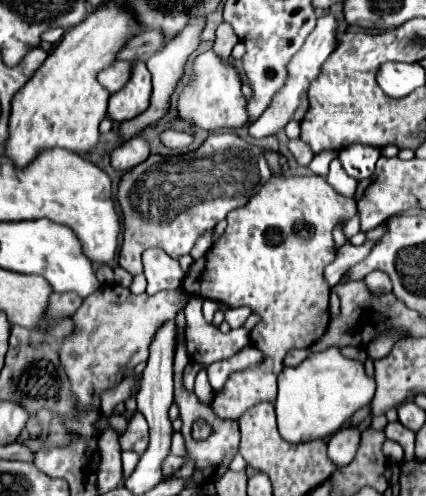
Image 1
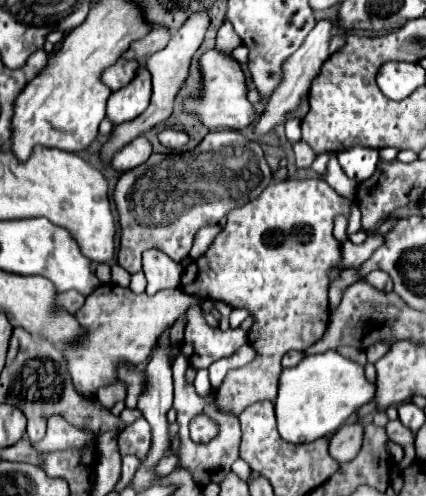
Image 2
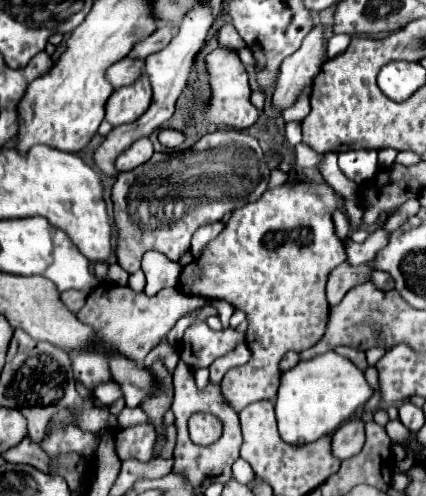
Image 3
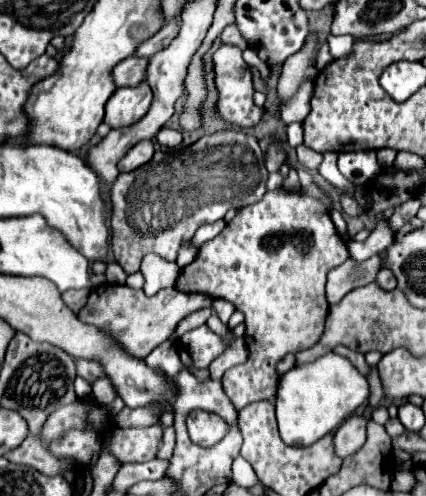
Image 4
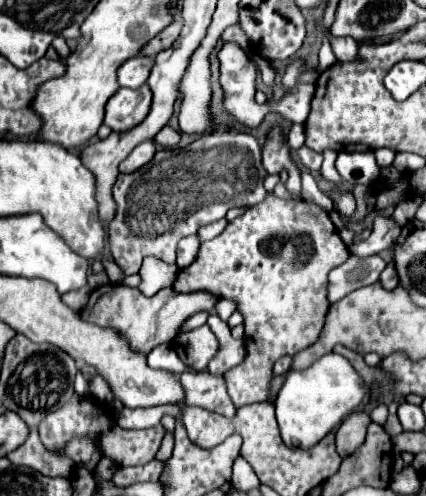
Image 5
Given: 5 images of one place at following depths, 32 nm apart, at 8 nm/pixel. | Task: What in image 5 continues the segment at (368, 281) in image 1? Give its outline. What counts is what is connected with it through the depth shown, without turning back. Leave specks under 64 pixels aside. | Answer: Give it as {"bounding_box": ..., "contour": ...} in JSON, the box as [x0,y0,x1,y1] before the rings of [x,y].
{"bounding_box":[378,264,398,290],"contour":[[[388,264],[382,274],[380,274],[380,280],[378,280],[386,290],[394,290],[398,286],[398,280],[396,280],[396,272],[392,272],[392,264]]]}

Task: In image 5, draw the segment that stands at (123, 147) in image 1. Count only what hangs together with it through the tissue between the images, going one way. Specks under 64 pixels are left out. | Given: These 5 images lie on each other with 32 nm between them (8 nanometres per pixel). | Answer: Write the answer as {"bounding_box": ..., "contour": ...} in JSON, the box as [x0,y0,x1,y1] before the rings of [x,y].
{"bounding_box":[120,140,156,172],"contour":[[[146,140],[146,142],[138,144],[138,146],[128,154],[128,158],[120,162],[120,172],[132,172],[132,170],[148,164],[148,162],[152,160],[154,152],[156,152],[156,148],[154,148],[154,142],[152,142],[152,140]]]}

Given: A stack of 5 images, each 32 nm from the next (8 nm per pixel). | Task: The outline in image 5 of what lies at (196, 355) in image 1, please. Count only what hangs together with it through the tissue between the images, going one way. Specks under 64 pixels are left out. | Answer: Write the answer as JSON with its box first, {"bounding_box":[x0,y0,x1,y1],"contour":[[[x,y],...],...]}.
{"bounding_box":[176,324,220,370],"contour":[[[204,324],[198,330],[190,330],[186,334],[180,334],[176,338],[176,346],[182,346],[182,354],[186,366],[194,368],[194,370],[206,370],[208,362],[212,360],[212,356],[216,356],[220,342],[214,336],[214,332]]]}

